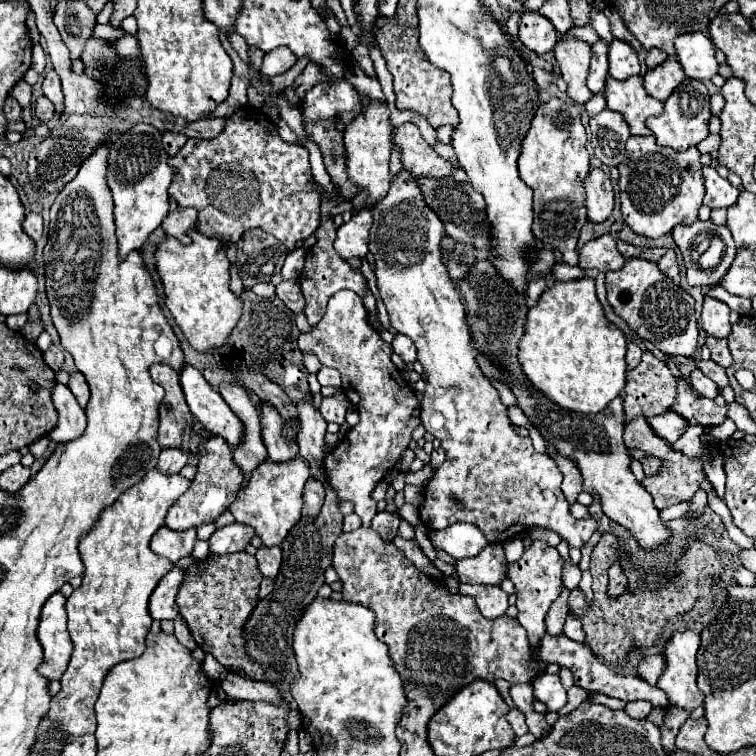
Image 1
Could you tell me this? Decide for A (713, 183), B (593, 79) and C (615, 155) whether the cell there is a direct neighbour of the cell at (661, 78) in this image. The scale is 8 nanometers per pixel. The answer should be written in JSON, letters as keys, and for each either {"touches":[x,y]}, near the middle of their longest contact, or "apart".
{"A":"apart","B":"apart","C":"apart"}

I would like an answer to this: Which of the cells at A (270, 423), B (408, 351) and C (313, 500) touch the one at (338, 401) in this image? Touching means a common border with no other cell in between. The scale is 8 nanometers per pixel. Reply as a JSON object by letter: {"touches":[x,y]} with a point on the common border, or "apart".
{"A":"apart","B":"apart","C":"apart"}

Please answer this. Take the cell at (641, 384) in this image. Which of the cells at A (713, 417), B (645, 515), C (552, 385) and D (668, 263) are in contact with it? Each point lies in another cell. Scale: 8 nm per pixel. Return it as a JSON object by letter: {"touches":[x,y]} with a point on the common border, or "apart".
{"A":{"touches":[675,395]},"B":{"touches":[623,408]},"C":{"touches":[625,381]},"D":"apart"}

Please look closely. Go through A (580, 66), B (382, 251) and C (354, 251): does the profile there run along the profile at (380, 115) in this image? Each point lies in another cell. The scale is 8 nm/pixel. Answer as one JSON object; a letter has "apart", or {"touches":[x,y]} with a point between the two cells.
{"A":"apart","B":{"touches":[388,190]},"C":{"touches":[359,209]}}

